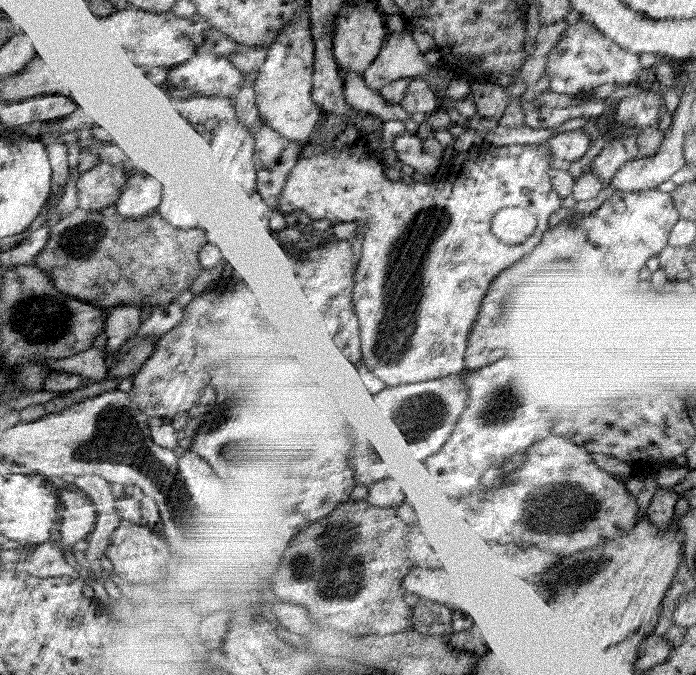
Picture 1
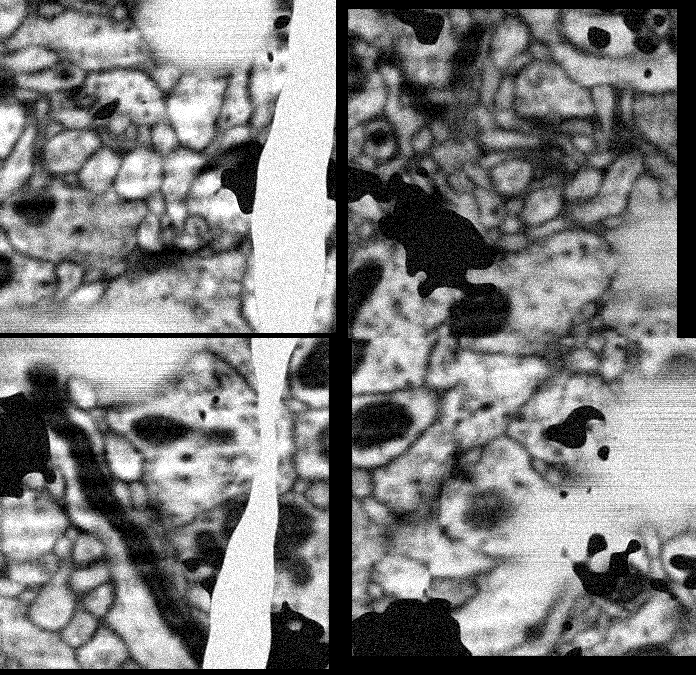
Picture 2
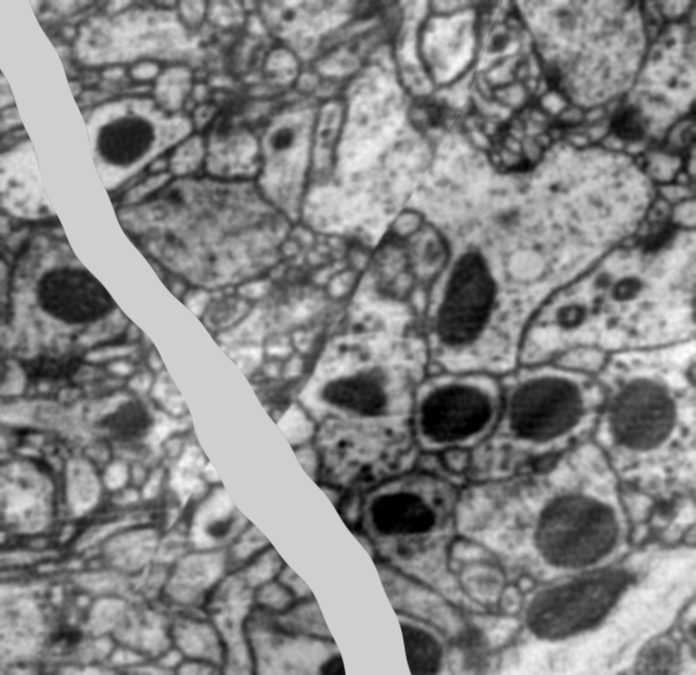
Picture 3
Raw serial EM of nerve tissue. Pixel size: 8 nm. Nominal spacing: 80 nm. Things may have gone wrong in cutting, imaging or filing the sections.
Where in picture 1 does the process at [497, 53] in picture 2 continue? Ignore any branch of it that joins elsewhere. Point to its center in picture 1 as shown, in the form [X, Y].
[552, 6]

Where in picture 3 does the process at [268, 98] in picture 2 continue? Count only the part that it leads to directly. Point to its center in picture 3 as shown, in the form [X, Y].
[449, 43]

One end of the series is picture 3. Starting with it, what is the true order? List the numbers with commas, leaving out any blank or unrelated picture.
3, 1, 2

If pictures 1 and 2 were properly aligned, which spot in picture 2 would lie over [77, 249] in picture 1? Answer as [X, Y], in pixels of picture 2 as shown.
[31, 209]

